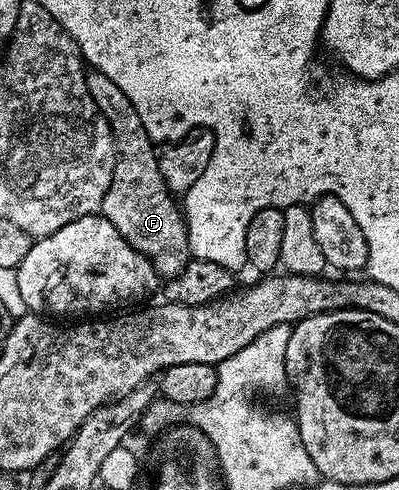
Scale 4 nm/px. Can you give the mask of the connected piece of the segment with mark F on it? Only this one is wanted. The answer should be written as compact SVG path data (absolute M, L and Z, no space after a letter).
M95 71L89 72L86 87L102 116L110 123L116 144L114 175L106 191L106 199L102 199L100 213L107 221L114 223L114 227L118 227L118 235L122 235L122 239L126 239L130 247L137 249L154 266L161 278L177 277L188 266L190 260L188 227L177 198L168 190L162 179L157 146L150 139L150 135L146 135L146 127L142 127L142 119L138 119L138 111L134 111L134 103L130 103L130 99L126 99L124 92L114 87L114 83L106 79L106 75Z

